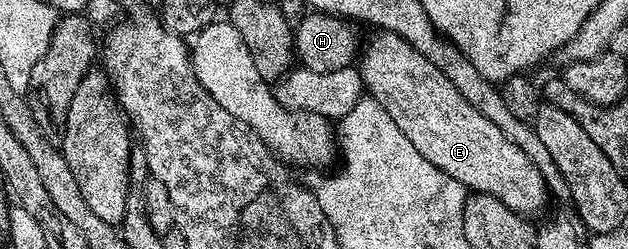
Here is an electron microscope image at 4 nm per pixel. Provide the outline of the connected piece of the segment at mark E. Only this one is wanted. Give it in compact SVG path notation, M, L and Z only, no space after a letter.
M378 31L375 34L370 46L367 49L365 46L360 53L362 83L365 92L373 97L376 103L380 103L380 107L384 107L388 115L392 115L392 123L396 123L396 127L404 131L408 143L412 143L412 147L416 147L416 151L420 151L420 155L424 155L424 159L432 163L432 167L459 181L466 190L492 195L500 199L504 207L523 215L540 212L546 205L546 199L548 200L548 190L545 179L541 177L532 159L524 155L520 147L504 135L491 120L476 111L475 107L456 91L456 87L440 68L416 51L411 43L405 42L396 33Z

